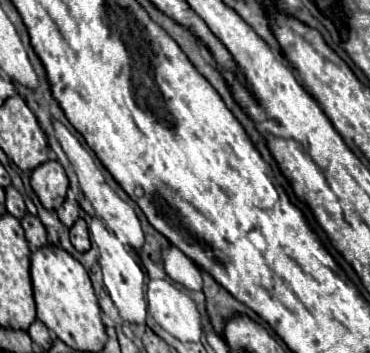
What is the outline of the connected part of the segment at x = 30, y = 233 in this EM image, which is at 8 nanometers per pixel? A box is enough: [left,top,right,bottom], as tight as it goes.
[22,213,46,247]

